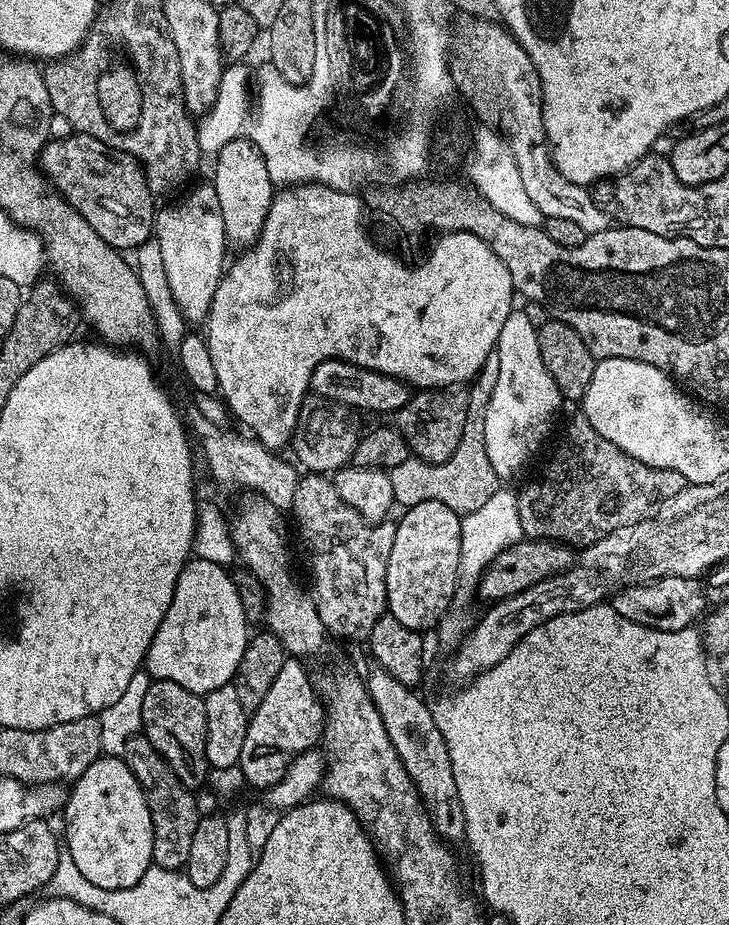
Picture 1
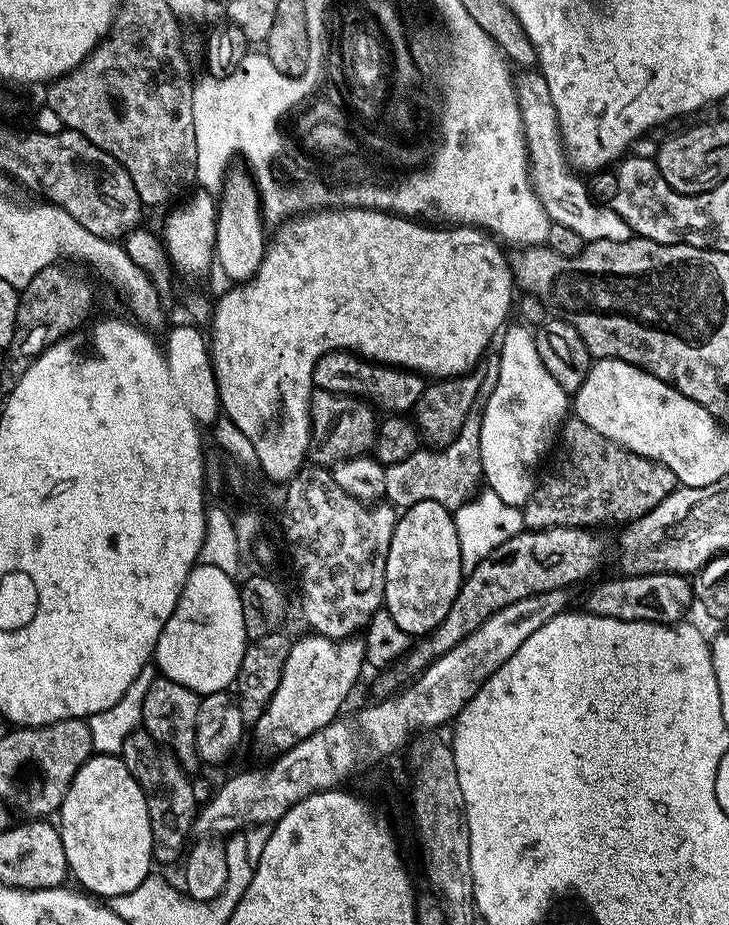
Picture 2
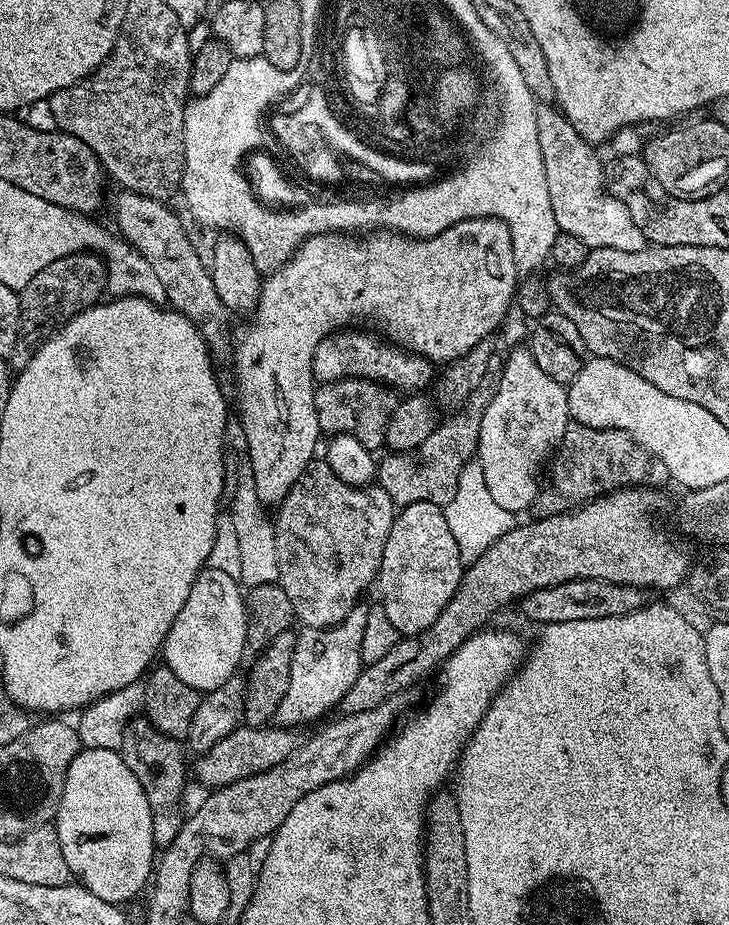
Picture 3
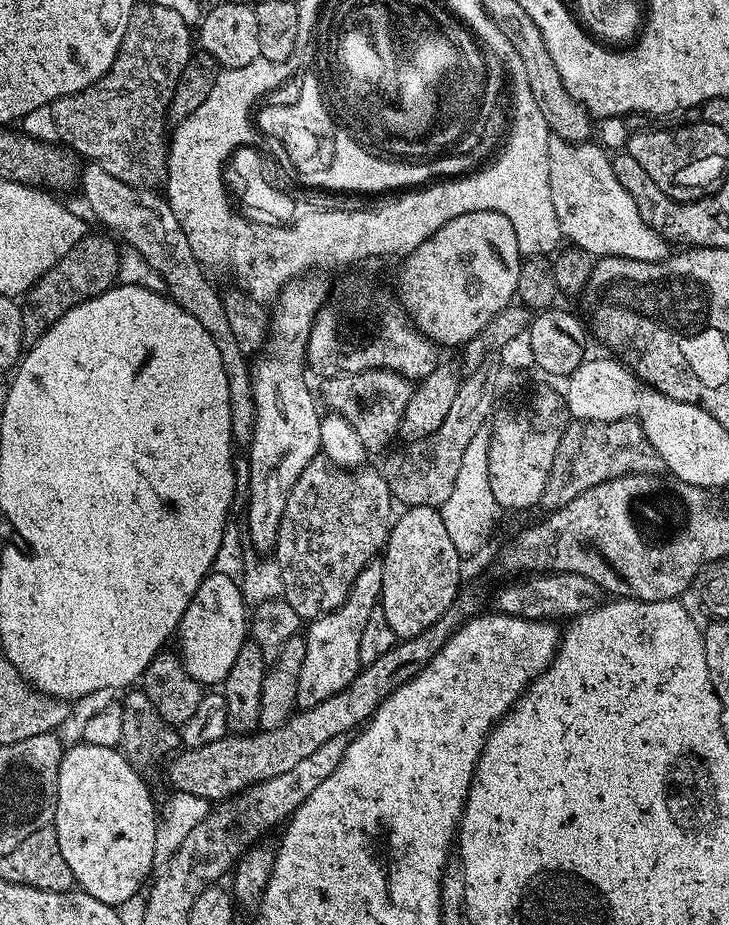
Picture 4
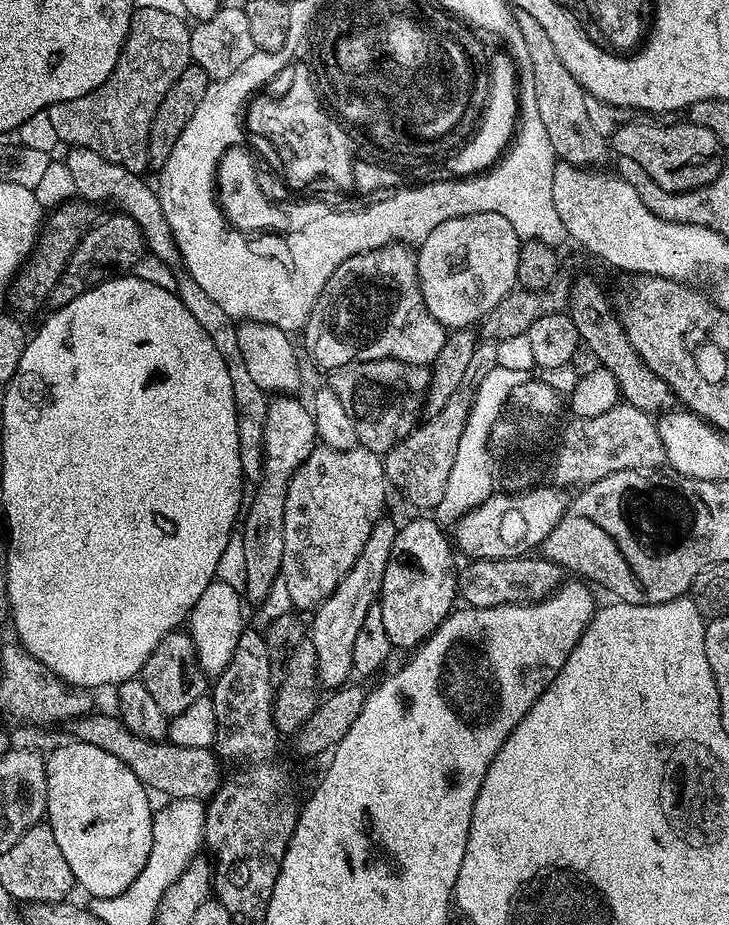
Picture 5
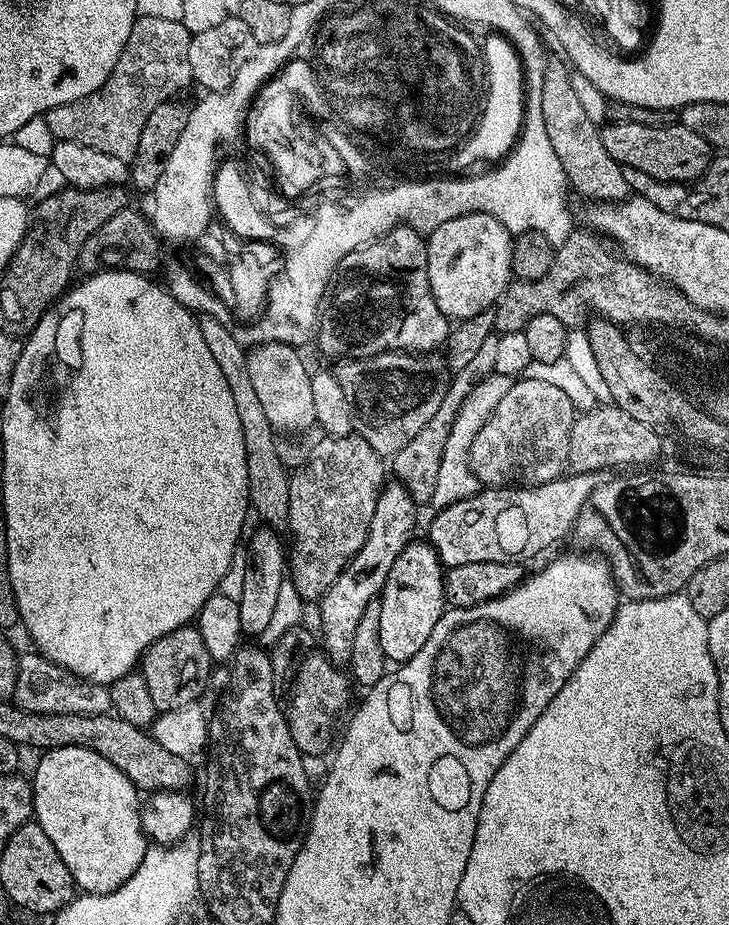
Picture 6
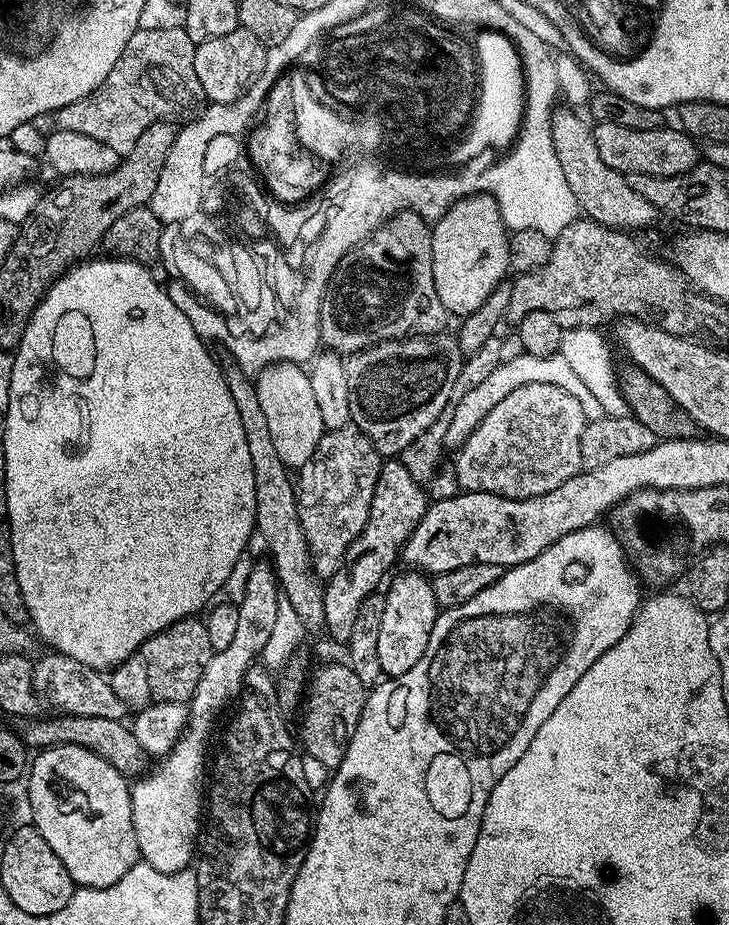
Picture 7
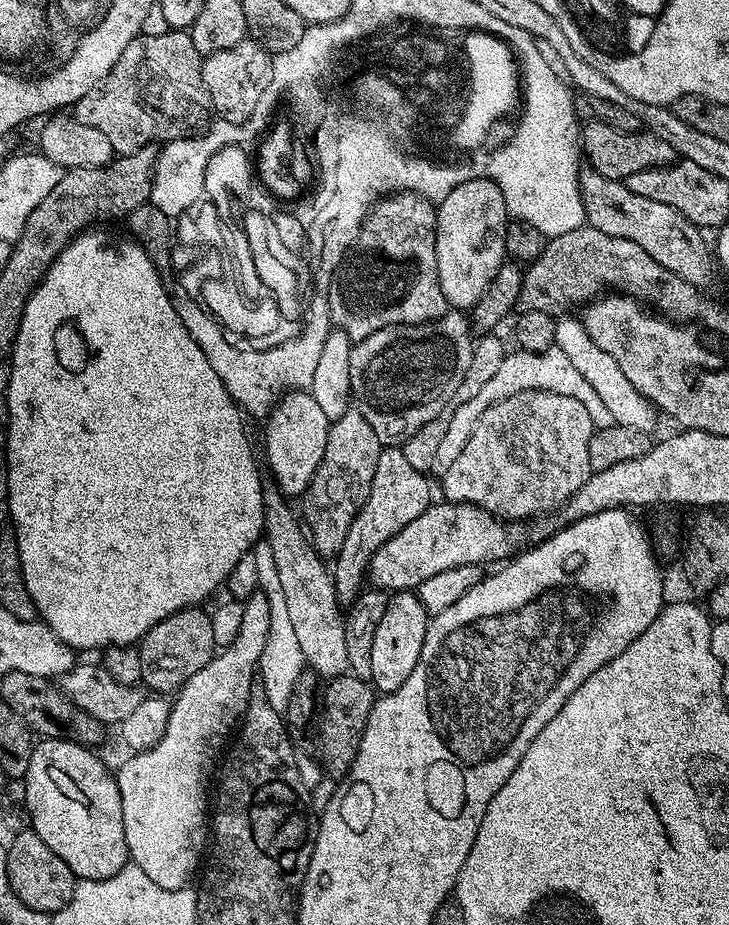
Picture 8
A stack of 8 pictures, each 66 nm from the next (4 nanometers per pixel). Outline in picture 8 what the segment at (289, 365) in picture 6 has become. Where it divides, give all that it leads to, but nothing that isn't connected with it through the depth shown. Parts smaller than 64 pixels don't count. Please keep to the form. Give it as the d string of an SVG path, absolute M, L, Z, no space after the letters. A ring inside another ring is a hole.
M306 390L285 393L270 411L266 424L264 446L266 460L277 482L277 489L287 497L299 497L308 488L312 476L325 453L331 420L321 410L313 396Z

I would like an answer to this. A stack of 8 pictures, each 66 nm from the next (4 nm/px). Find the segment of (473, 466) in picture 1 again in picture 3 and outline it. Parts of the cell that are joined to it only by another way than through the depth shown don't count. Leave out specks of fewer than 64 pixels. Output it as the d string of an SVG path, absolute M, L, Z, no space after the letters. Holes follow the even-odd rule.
M472 418L464 424L461 432L456 432L456 424L452 420L437 423L436 429L430 434L426 445L426 453L432 459L432 464L416 464L418 458L416 452L393 452L385 455L385 460L381 459L378 464L378 486L386 490L386 494L398 506L413 504L414 502L434 502L441 506L449 504L454 498L454 490L458 490L458 474L462 474L464 465L473 459L476 451L476 443L480 441L480 421Z

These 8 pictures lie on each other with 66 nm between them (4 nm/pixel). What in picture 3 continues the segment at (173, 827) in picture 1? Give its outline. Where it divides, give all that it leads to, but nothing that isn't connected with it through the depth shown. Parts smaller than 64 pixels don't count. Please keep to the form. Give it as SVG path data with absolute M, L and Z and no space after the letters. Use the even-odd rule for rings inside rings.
M133 718L125 726L119 754L134 770L134 778L142 786L146 794L146 802L150 802L150 826L154 826L154 842L157 849L163 850L178 838L178 830L182 830L186 819L182 790L186 783L184 776L184 752L180 749L181 741L174 736L162 734L146 718Z

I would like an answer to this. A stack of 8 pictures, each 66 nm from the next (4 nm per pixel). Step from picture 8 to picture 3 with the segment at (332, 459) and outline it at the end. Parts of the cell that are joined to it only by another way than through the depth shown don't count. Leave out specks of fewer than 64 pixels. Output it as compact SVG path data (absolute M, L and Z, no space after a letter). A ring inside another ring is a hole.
M313 459L312 463L306 466L306 470L302 470L302 474L298 478L298 482L294 482L290 494L286 494L284 501L275 509L276 516L274 514L274 525L276 529L278 570L280 571L278 583L281 588L286 590L286 598L290 598L293 617L295 617L303 627L333 628L335 624L342 622L346 618L346 614L350 614L350 610L354 610L356 604L361 603L363 596L360 595L362 595L371 584L373 587L374 581L380 575L382 550L386 550L386 538L390 538L390 530L392 529L392 523L396 520L397 511L398 505L390 499L386 494L386 490L382 490L379 486L355 488L346 482L342 482L342 478L338 478L338 474L334 474L334 470L330 470L327 459Z

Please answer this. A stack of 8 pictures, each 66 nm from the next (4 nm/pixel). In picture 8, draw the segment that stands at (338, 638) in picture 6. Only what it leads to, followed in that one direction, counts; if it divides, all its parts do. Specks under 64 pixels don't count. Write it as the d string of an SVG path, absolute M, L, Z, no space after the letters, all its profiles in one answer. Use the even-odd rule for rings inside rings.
M388 446L381 451L378 467L374 470L374 482L370 482L370 494L366 502L358 510L354 522L350 522L350 530L346 530L346 542L342 542L342 550L334 557L332 581L336 598L341 605L347 606L356 601L366 584L368 564L376 551L402 526L410 526L418 514L422 514L433 503L432 488L428 485L429 477L423 472L414 470L406 458L403 447Z

